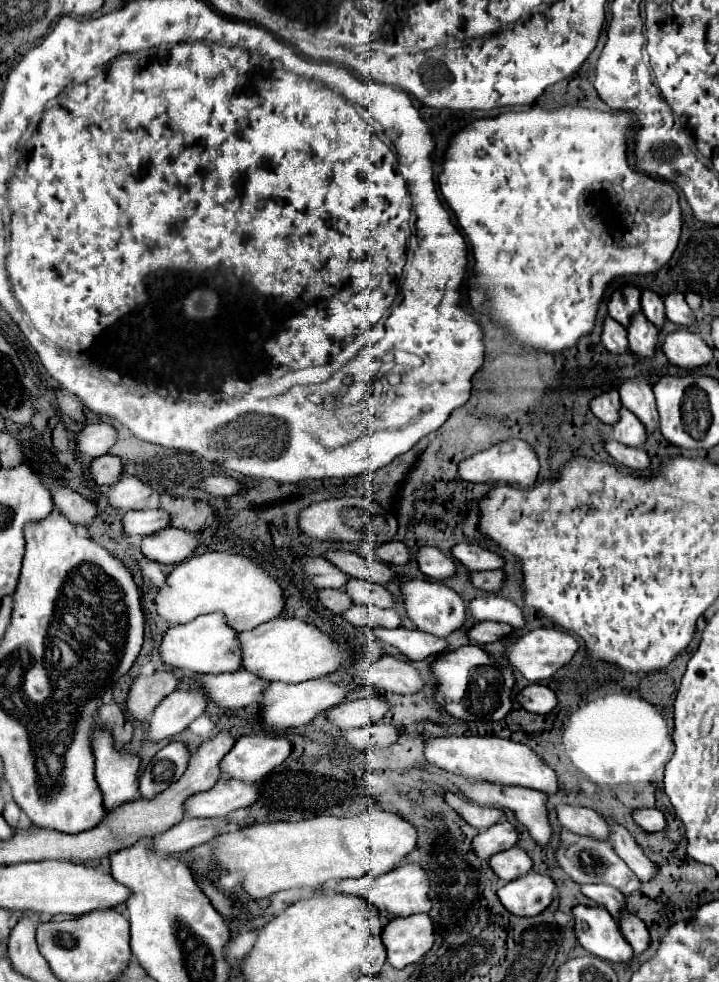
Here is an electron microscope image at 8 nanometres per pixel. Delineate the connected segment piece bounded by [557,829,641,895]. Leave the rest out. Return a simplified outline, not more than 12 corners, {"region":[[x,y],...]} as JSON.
{"region":[[563,829],[557,861],[579,885],[641,881],[609,841]]}

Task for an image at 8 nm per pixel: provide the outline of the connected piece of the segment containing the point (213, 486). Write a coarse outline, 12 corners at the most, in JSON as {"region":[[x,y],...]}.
{"region":[[223,475],[207,477],[203,487],[213,497],[241,491],[241,483]]}

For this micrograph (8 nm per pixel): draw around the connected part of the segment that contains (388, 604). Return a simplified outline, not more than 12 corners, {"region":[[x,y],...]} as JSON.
{"region":[[351,579],[345,591],[353,603],[393,609],[395,595],[385,585]]}

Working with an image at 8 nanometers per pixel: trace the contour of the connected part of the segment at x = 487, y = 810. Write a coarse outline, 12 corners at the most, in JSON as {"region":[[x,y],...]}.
{"region":[[459,793],[447,803],[475,829],[495,825],[505,811],[475,805]]}

